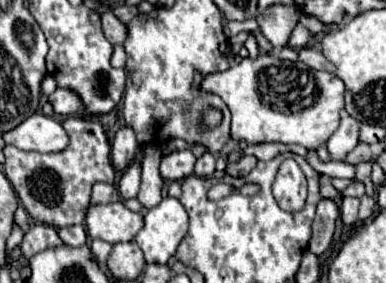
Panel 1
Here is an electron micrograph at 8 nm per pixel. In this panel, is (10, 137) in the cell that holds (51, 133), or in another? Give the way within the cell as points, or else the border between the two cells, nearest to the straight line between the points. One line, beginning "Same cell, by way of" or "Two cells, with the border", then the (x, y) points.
Same cell, by way of (34, 133)

